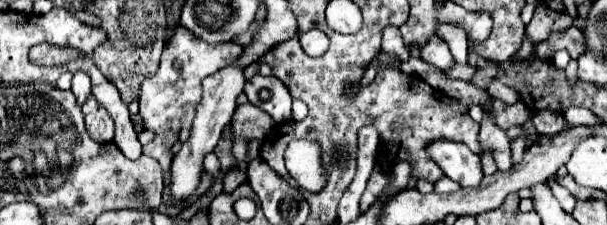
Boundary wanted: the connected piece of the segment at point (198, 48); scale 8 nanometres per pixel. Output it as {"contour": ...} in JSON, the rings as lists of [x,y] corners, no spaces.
{"contour":[[[177,27],[171,41],[165,45],[155,77],[141,83],[141,97],[139,97],[139,105],[141,105],[139,113],[145,119],[145,127],[157,133],[151,143],[143,145],[143,153],[149,157],[155,157],[161,163],[163,171],[169,169],[171,159],[179,149],[179,143],[185,143],[189,139],[195,107],[201,101],[203,77],[233,63],[241,55],[241,51],[243,47],[235,43],[205,45],[183,27]]]}

